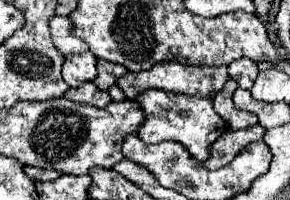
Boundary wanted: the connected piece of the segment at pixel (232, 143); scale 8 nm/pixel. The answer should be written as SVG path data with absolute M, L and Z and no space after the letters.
M255 125L255 127L249 127L249 129L241 129L241 131L227 129L211 145L211 155L209 155L207 161L203 161L203 167L207 167L207 169L221 169L223 165L231 163L245 145L249 145L251 141L263 139L263 135L265 135L265 129L261 125Z

